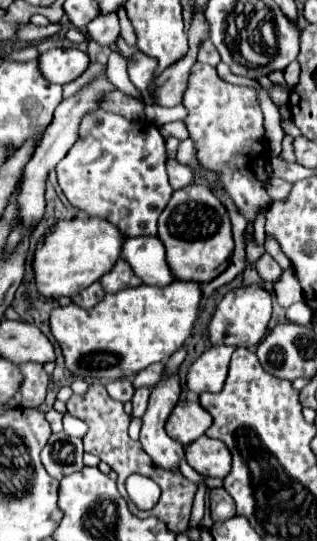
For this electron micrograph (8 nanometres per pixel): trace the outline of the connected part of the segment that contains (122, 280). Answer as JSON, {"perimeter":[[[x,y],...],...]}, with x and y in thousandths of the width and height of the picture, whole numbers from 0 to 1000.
{"perimeter":[[[379,477],[379,481],[366,481],[366,488],[353,492],[353,499],[334,503],[334,506],[315,514],[315,525],[322,525],[322,532],[328,532],[334,543],[360,543],[360,540],[391,536],[391,532],[410,525],[416,510],[423,510],[416,495],[404,492],[404,484],[397,484],[391,477]]]}

